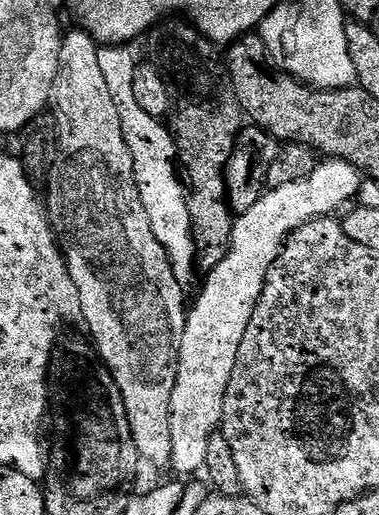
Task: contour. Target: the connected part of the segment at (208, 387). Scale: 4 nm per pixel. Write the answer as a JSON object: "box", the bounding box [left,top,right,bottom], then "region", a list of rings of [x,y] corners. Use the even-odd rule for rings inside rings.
{"box":[169,158,362,473],"region":[[[325,158],[318,163],[315,174],[311,174],[307,178],[299,178],[299,182],[287,182],[287,186],[279,186],[278,188],[269,188],[263,198],[259,198],[259,202],[255,202],[255,207],[247,210],[247,214],[236,217],[233,222],[233,236],[229,239],[225,257],[219,263],[212,265],[209,277],[205,280],[205,285],[201,288],[201,293],[197,296],[197,301],[192,301],[191,307],[188,309],[185,318],[185,329],[183,330],[183,342],[179,350],[179,362],[177,363],[177,381],[175,382],[175,390],[171,394],[171,402],[169,403],[169,429],[171,430],[171,468],[177,472],[198,472],[200,473],[205,466],[207,458],[207,442],[220,429],[221,415],[223,414],[223,402],[227,394],[227,386],[231,382],[231,374],[235,370],[235,362],[239,358],[239,346],[243,342],[243,334],[247,334],[247,326],[251,326],[251,314],[255,314],[255,306],[259,302],[261,292],[265,289],[265,279],[269,273],[269,268],[277,260],[282,248],[285,246],[285,240],[292,232],[299,230],[299,226],[303,226],[312,220],[332,217],[337,211],[344,206],[348,200],[352,201],[356,197],[357,192],[361,189],[362,173],[357,171],[355,166],[351,166],[342,160],[334,160]]]}

